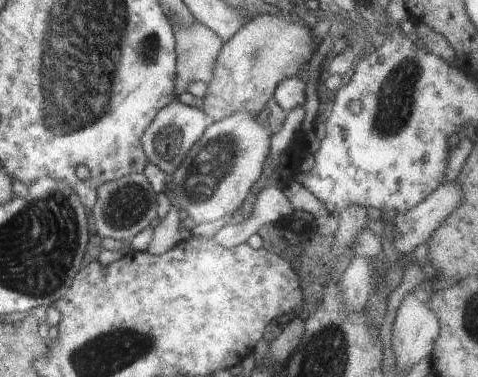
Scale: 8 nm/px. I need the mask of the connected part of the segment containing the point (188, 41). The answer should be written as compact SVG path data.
M196 24L184 30L173 25L176 39L176 80L173 100L179 100L190 81L208 83L212 78L214 63L223 49L222 39L205 24Z

